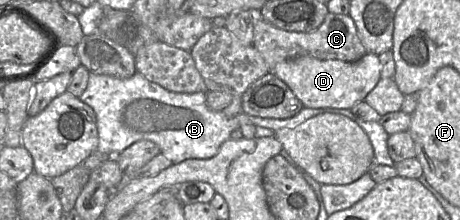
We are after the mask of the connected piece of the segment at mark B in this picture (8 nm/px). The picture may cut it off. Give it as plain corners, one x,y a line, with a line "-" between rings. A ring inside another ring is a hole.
138,72
127,79
91,73
88,85
79,99
90,106
96,115
97,151
109,157
115,157
137,141
149,140
154,142
173,164
186,159
209,159
230,139
232,131
244,124
254,124
276,131
296,127
313,116
331,112
348,117
367,134
374,150
374,164
395,167
387,148
389,135
380,122
363,121
349,109
303,107
298,114
288,119
262,118
242,111
230,118
223,111
211,110
207,106
206,96
207,92
171,92
147,80

